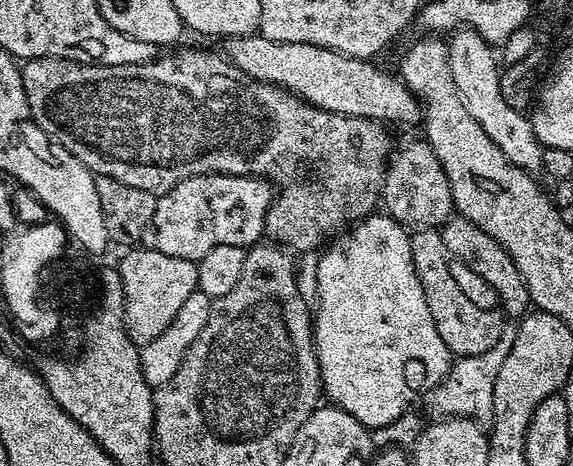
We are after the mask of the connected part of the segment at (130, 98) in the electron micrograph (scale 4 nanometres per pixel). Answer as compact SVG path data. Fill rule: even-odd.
M183 49L180 53L169 54L168 57L156 56L155 60L147 61L144 65L118 65L117 67L82 65L60 57L32 57L22 62L21 72L25 99L31 108L31 118L47 132L51 140L65 147L65 151L73 154L85 168L98 176L112 177L129 187L137 187L137 191L149 191L156 195L168 193L173 187L177 187L177 183L185 179L210 173L262 177L274 183L277 186L277 192L267 207L265 233L274 244L288 251L294 251L296 254L302 255L308 251L318 250L320 246L330 242L336 235L342 234L348 227L362 221L364 217L372 216L380 204L383 179L387 176L389 158L393 153L391 141L387 138L389 129L384 122L365 117L347 117L341 113L330 113L313 107L309 102L294 97L287 89L278 89L276 85L267 85L263 81L254 81L252 77L242 73L233 62L228 61L226 56L219 54L218 57L207 49Z

